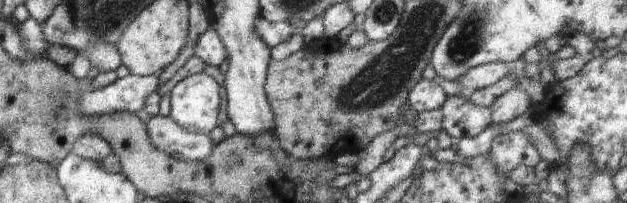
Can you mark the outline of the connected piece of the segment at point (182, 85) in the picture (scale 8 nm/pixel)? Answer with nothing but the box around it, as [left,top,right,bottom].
[169,73,220,134]

